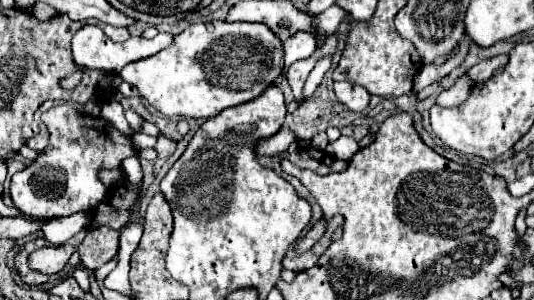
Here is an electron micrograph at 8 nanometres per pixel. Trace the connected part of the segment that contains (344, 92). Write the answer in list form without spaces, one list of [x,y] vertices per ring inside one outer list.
[[[335,82],[333,90],[335,90],[339,102],[343,102],[353,112],[365,112],[369,108],[371,94],[365,88],[357,86],[357,84],[349,84],[349,82]]]

